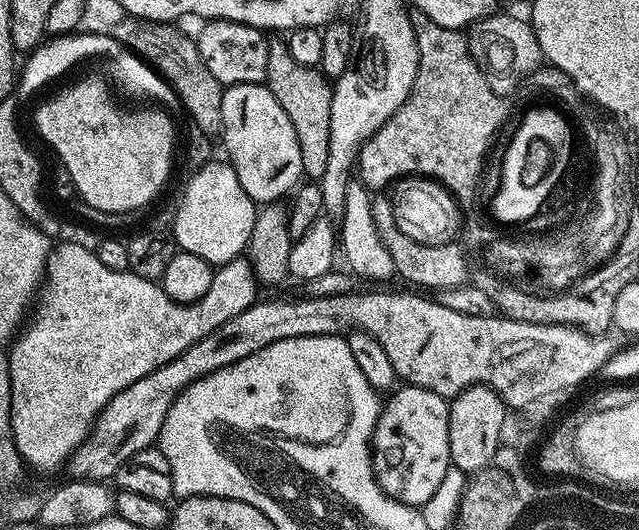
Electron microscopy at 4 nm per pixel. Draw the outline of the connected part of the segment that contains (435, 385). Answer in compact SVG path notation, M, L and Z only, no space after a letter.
M356 291L345 294L337 294L331 297L313 297L308 294L301 296L291 296L288 300L263 300L256 299L245 310L241 310L241 314L237 314L237 318L229 318L229 322L225 322L221 326L217 326L217 330L213 330L209 334L205 334L205 338L201 338L197 342L193 342L193 346L189 346L189 350L185 350L181 354L177 354L177 358L173 358L165 366L161 366L157 370L153 370L149 374L145 374L145 378L137 378L137 382L133 382L133 386L129 386L125 390L118 392L112 398L95 422L94 429L88 436L86 443L82 444L76 450L74 456L69 461L70 475L76 480L98 480L100 482L110 481L117 474L117 470L121 470L121 466L125 466L125 462L129 462L129 458L133 458L133 454L137 454L141 450L152 447L158 441L161 434L161 426L165 426L165 418L169 414L169 410L173 406L175 399L188 388L195 380L205 378L209 374L213 374L217 370L221 370L225 366L233 366L233 362L241 362L241 358L249 358L249 354L257 354L257 350L261 350L265 346L269 346L273 342L281 342L285 338L301 338L302 336L343 336L348 332L364 332L373 338L377 338L377 342L381 342L381 346L385 350L385 354L389 354L389 362L393 362L393 370L396 377L404 385L412 388L424 388L425 390L433 390L433 394L444 398L454 398L457 394L461 394L467 388L474 388L477 384L484 384L487 388L492 388L495 393L503 400L508 409L511 410L527 410L537 402L539 398L545 394L552 393L553 390L565 390L566 388L578 389L578 384L582 380L587 380L591 375L598 373L600 368L605 366L606 362L617 351L617 344L611 337L611 334L596 334L587 332L586 329L580 328L573 324L534 324L533 322L521 322L520 320L508 320L502 314L496 314L491 317L470 317L469 314L458 313L449 307L440 303L438 299L426 300L426 295L415 294L413 296L409 292L364 292Z

